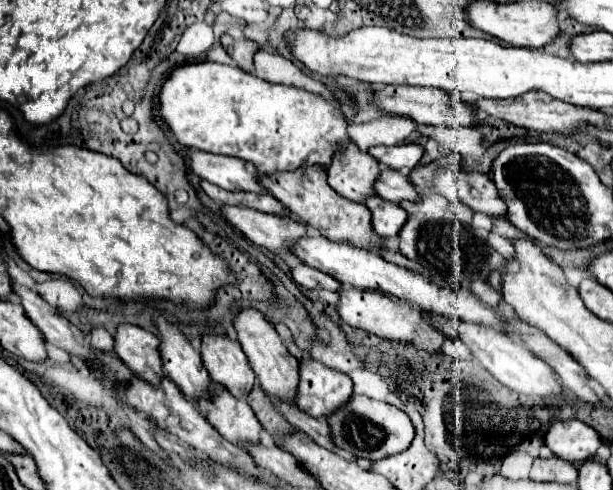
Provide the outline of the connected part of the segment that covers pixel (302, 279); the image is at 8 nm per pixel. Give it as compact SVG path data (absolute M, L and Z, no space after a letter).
M299 263L297 267L293 267L293 281L301 287L307 287L307 289L329 289L329 291L339 291L341 289L341 283L335 281L331 275L323 273L323 271L317 271L309 265L303 265Z

